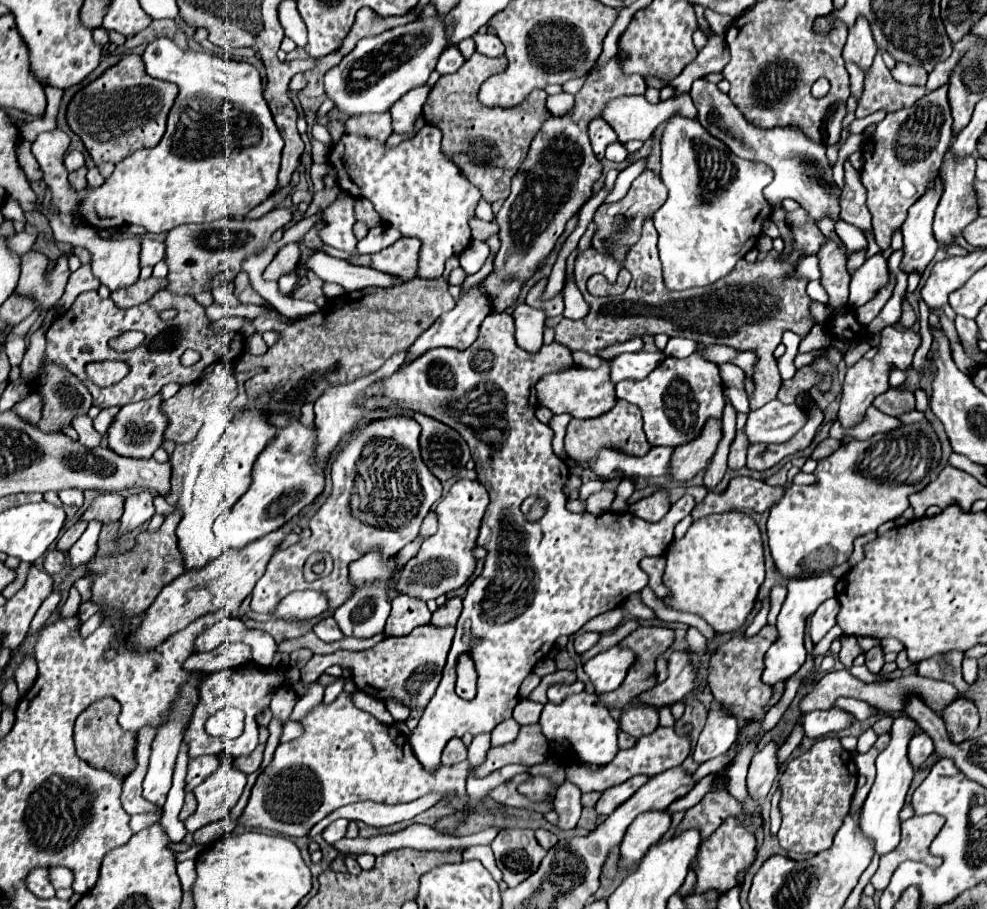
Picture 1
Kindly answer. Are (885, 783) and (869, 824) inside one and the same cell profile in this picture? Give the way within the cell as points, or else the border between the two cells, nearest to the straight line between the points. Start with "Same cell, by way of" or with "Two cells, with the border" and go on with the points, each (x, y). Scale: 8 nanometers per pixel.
Same cell, by way of (884, 804)

